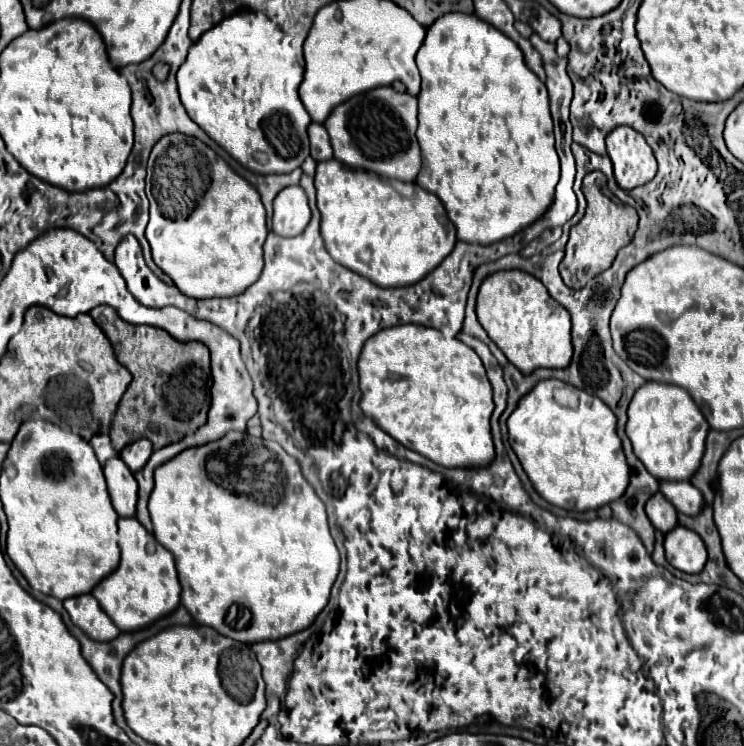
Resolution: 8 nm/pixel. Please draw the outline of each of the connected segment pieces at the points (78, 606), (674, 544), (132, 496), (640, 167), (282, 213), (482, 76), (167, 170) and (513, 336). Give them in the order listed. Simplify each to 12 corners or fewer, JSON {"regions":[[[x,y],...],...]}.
{"regions":[[[91,594],[67,598],[73,624],[93,640],[113,640],[119,628]],[[681,524],[665,534],[671,566],[701,572],[707,550],[701,536]],[[115,456],[103,466],[113,508],[135,516],[137,480]],[[631,126],[607,136],[617,184],[633,190],[651,182],[657,160]],[[301,186],[273,200],[273,232],[297,236],[311,220]],[[451,12],[417,52],[417,184],[457,238],[539,220],[559,182],[545,84]],[[179,132],[147,162],[155,264],[191,298],[261,276],[259,192]],[[523,270],[483,280],[477,318],[523,374],[571,362],[569,312]]]}

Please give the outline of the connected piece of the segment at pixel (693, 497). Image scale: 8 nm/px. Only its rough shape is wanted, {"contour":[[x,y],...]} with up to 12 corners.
{"contour":[[659,482],[661,494],[687,516],[703,508],[691,482]]}

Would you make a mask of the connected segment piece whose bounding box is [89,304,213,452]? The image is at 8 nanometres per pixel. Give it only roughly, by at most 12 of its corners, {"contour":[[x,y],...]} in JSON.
{"contour":[[89,314],[133,374],[111,422],[117,452],[159,450],[207,422],[205,344]]}

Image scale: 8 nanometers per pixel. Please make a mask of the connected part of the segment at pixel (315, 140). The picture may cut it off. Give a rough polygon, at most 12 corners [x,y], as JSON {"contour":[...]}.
{"contour":[[311,122],[307,132],[311,156],[331,160],[333,148],[323,124]]}

